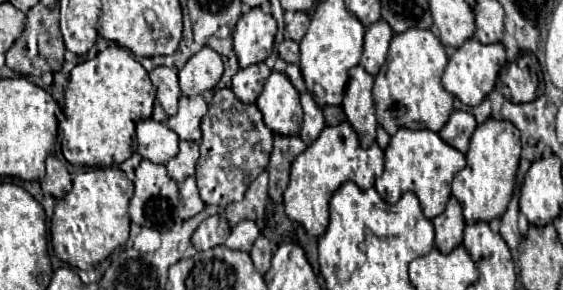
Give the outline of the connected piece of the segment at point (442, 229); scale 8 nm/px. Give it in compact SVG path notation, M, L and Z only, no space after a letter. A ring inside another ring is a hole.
M450 196L446 210L432 218L434 230L436 230L436 248L442 250L444 254L450 252L454 246L462 242L462 230L464 230L464 216L462 216L462 206L460 202Z

